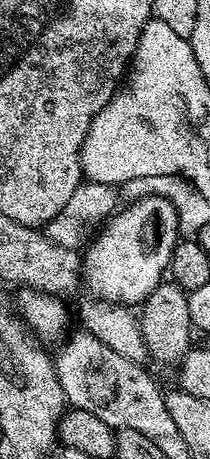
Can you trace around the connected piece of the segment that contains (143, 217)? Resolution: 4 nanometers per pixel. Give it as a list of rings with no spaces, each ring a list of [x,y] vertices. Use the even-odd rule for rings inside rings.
[[[157,195],[146,197],[117,210],[99,230],[100,236],[87,244],[82,255],[83,286],[106,303],[143,304],[157,285],[165,282],[172,250],[182,238],[174,205]]]

